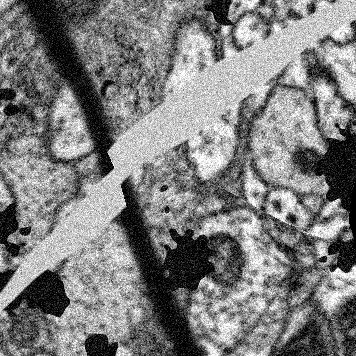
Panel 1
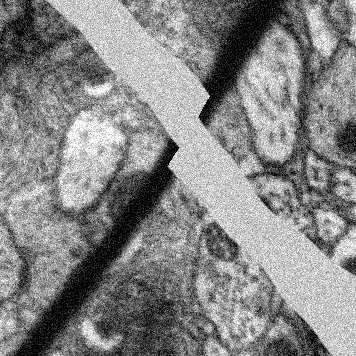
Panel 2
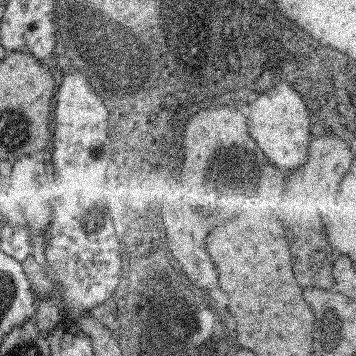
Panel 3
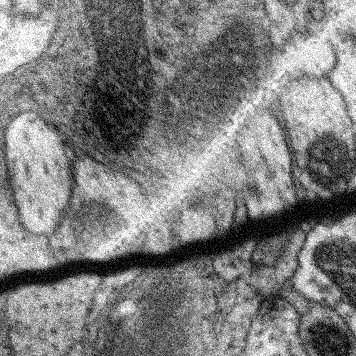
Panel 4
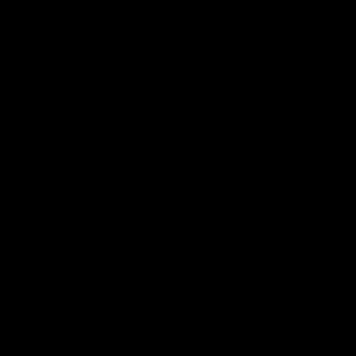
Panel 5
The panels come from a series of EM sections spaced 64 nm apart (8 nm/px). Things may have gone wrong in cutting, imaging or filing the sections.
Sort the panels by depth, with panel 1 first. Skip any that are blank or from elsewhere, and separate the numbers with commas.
1, 2, 3, 4

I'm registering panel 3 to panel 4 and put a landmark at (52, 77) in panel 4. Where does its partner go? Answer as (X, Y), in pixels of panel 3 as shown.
(260, 39)

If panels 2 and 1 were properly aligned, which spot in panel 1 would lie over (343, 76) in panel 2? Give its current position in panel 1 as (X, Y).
(280, 103)

